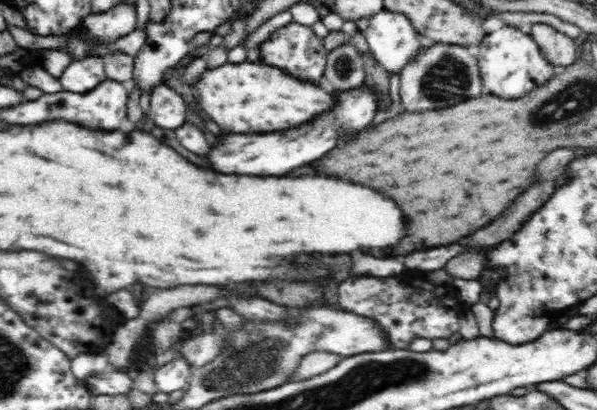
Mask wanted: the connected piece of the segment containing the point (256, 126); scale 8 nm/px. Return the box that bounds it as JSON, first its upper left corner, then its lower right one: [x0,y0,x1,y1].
[195,61,337,133]

